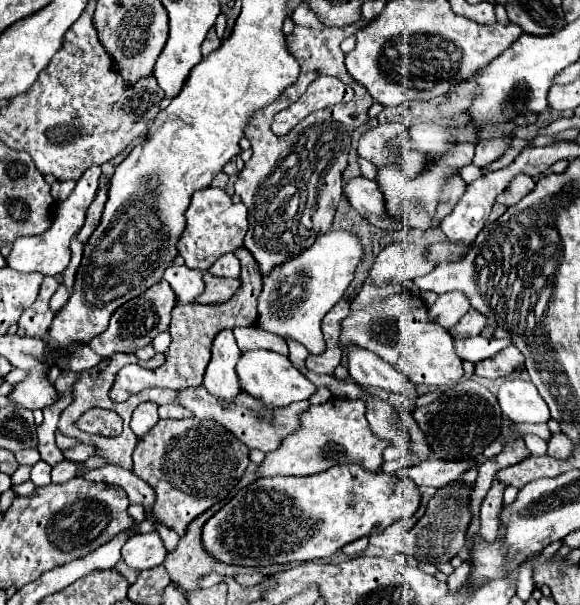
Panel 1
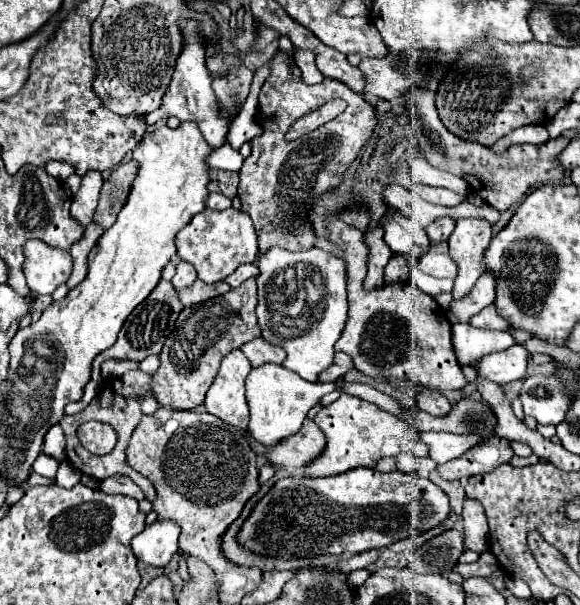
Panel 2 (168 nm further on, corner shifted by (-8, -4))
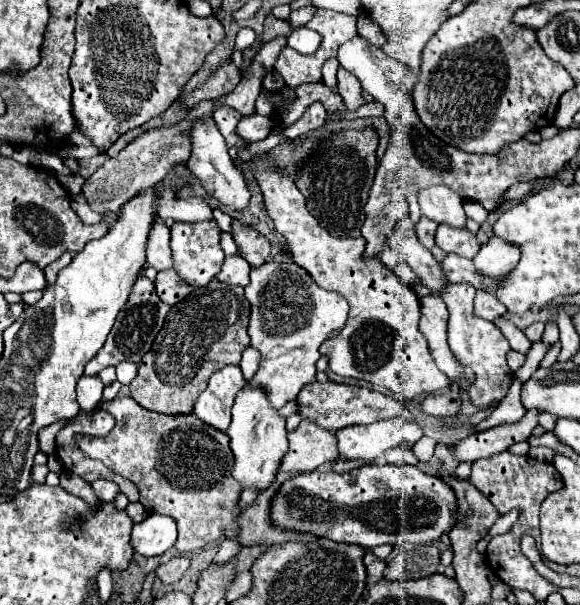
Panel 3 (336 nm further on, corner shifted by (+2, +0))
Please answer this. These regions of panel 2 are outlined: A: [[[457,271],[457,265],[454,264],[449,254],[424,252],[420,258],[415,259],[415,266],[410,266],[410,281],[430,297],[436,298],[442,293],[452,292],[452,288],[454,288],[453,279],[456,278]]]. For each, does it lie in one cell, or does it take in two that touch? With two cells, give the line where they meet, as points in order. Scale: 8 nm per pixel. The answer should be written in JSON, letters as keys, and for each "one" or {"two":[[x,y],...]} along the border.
{"A":{"two":[[414,266],[426,274],[435,277],[449,277],[452,280]]}}

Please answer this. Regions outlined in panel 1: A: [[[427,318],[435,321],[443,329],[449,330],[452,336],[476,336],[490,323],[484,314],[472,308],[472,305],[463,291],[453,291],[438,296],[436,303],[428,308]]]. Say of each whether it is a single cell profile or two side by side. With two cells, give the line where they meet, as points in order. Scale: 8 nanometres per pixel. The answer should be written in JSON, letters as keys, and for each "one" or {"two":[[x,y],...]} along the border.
{"A":{"two":[[471,307],[459,319],[449,330]]}}

